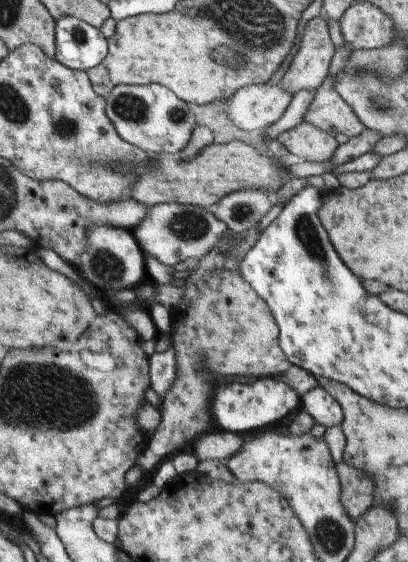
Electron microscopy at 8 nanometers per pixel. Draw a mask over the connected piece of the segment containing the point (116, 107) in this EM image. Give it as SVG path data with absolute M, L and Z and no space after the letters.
M160 84L117 85L106 97L105 112L124 141L154 158L162 153L182 151L192 137L192 129L196 127L196 115L190 111L188 102Z

